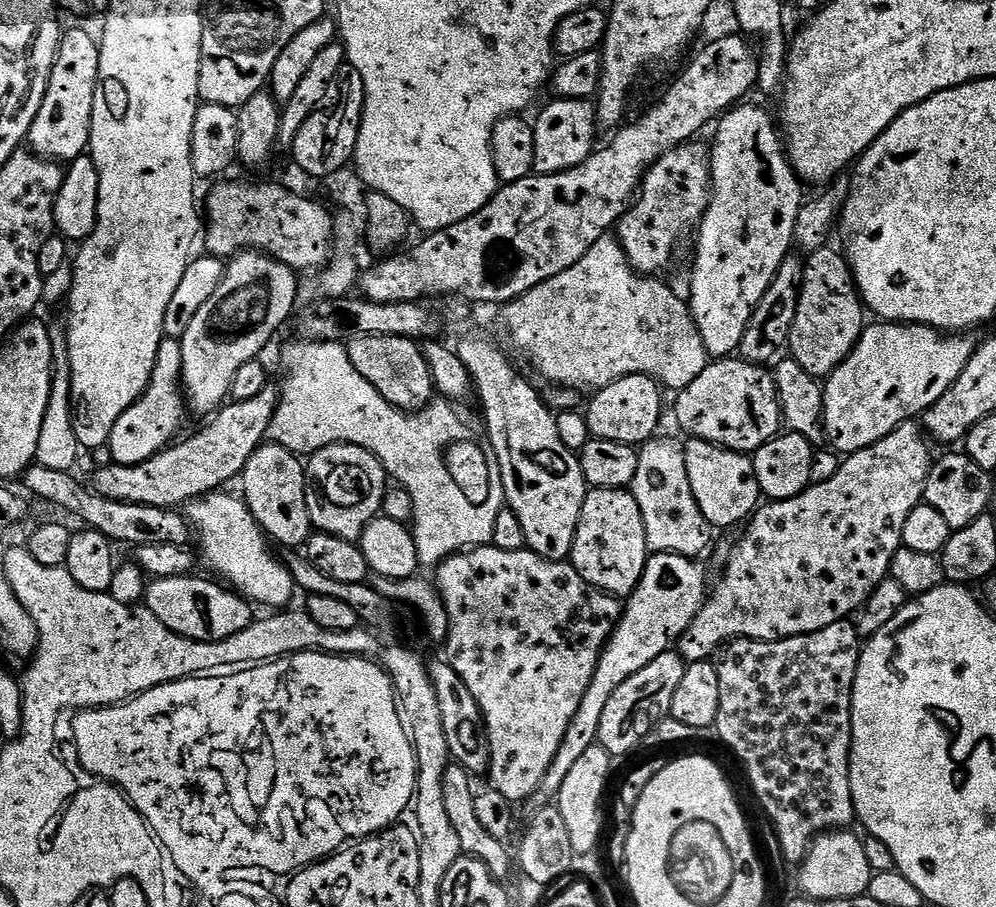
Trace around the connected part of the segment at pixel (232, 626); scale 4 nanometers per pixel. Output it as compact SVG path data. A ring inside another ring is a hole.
M197 574L178 578L153 579L147 585L143 603L174 634L182 638L196 639L198 642L225 640L254 623L253 605L239 592L223 583L215 584L212 580L203 580Z

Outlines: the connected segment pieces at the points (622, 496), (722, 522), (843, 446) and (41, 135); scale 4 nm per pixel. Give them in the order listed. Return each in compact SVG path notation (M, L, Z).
M623 488L591 489L582 502L582 514L578 518L570 557L578 574L611 596L627 598L638 586L649 555L642 510L638 510L638 502L631 491Z
M689 439L683 445L686 458L686 478L690 478L690 490L694 490L694 502L698 502L698 510L711 524L713 529L732 528L735 524L743 525L761 507L762 493L758 486L758 478L754 474L751 455L734 452L731 448L722 448L718 444L711 444L705 440Z
M872 323L865 327L855 350L832 371L823 385L824 434L827 443L840 454L874 446L874 442L886 438L898 426L923 417L925 410L954 386L978 347L978 340L972 334L942 334L939 328L928 328L925 324Z
M65 31L50 70L46 98L38 110L38 118L34 118L34 126L30 126L28 131L27 143L36 155L46 160L71 162L88 152L99 69L100 46L97 37L92 37L88 32Z

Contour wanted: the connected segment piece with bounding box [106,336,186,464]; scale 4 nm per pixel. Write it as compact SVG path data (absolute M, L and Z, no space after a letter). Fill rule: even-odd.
M165 336L158 346L158 358L154 362L152 377L148 388L114 422L112 433L106 445L112 451L111 459L117 464L141 464L177 439L180 427L184 424L186 400L182 395L182 350L180 341Z

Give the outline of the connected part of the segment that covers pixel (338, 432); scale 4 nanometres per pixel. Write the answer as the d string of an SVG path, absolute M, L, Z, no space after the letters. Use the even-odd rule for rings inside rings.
M299 343L288 344L284 348L284 368L289 376L284 380L284 389L279 389L267 439L297 454L311 454L328 448L331 444L353 444L373 452L389 477L398 482L399 487L405 488L410 498L414 498L410 527L420 551L421 565L439 566L442 561L458 552L491 545L496 523L500 520L500 511L505 511L506 501L502 470L487 435L481 429L479 432L470 421L463 420L452 409L455 407L443 398L418 412L401 412L386 402L386 398L382 398L382 394L378 394L378 390L370 386L370 382L366 382L358 370L354 370L348 349L343 343Z

